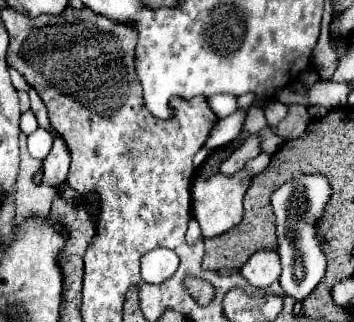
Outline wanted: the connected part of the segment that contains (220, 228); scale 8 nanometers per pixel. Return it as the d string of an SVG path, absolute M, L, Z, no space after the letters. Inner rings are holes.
M238 171L236 175L216 173L210 179L196 179L192 187L192 211L194 211L194 219L200 223L204 237L222 235L242 221L242 197L248 185L250 179L246 171Z

